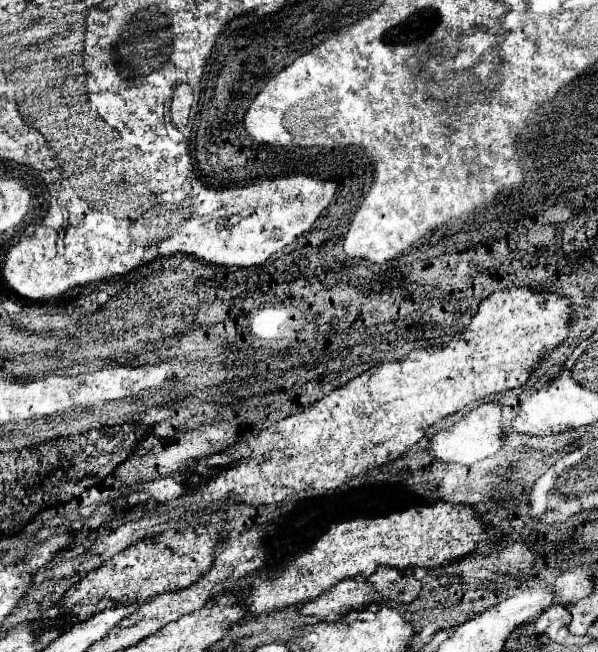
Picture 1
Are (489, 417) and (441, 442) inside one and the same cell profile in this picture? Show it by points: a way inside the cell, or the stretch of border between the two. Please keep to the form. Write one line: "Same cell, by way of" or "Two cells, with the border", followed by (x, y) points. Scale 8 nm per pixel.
Same cell, by way of (467, 435)

